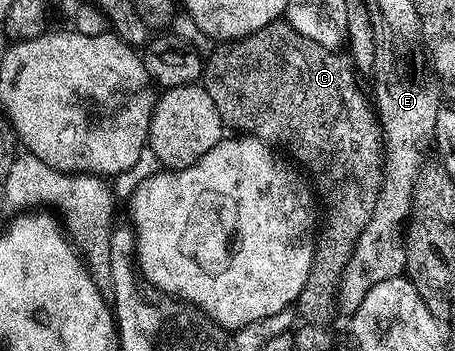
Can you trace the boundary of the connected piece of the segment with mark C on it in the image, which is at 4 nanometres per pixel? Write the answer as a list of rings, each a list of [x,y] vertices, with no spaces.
[[[284,19],[268,23],[268,27],[260,27],[260,31],[252,31],[252,35],[248,35],[247,37],[215,44],[205,58],[204,68],[202,70],[201,84],[205,85],[208,95],[212,95],[212,103],[216,103],[216,111],[220,111],[223,126],[230,128],[231,125],[231,127],[234,128],[231,130],[237,131],[242,135],[253,134],[253,136],[259,137],[260,140],[265,141],[266,144],[271,147],[283,145],[283,147],[291,153],[289,156],[308,174],[309,180],[312,182],[313,188],[320,198],[320,205],[324,210],[324,220],[321,222],[314,242],[314,266],[312,267],[312,271],[308,271],[308,283],[304,283],[304,291],[300,291],[296,302],[297,312],[301,314],[301,316],[303,313],[304,316],[302,317],[308,324],[329,326],[331,322],[333,322],[333,317],[336,317],[338,307],[338,278],[344,271],[348,259],[352,259],[352,251],[356,247],[356,239],[360,235],[360,231],[364,231],[364,227],[368,223],[370,212],[376,203],[378,185],[382,181],[380,129],[376,124],[375,112],[368,104],[367,98],[366,101],[362,98],[354,77],[356,78],[356,70],[354,66],[351,65],[350,58],[345,52],[335,51],[328,47],[320,47],[320,43],[316,43],[312,39],[300,35],[300,31],[296,31]]]

